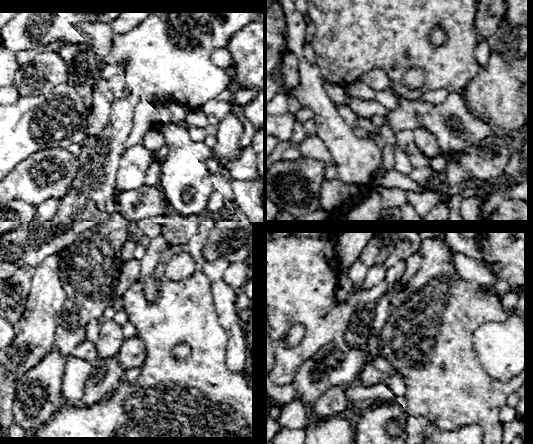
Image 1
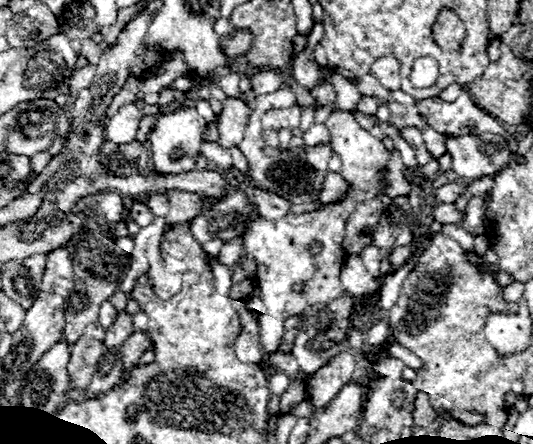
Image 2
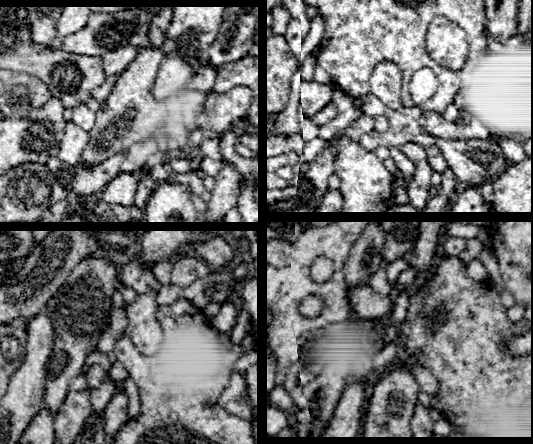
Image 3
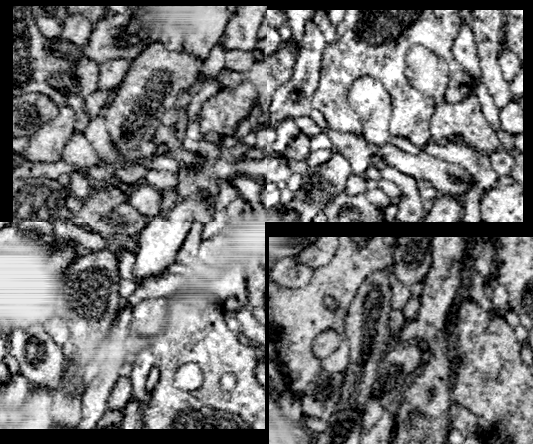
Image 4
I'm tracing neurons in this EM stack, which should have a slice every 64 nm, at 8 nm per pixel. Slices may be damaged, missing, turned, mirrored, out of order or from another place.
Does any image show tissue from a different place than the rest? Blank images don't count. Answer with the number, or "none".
none

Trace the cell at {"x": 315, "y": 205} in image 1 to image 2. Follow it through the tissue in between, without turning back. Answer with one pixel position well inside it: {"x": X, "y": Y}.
{"x": 297, "y": 174}

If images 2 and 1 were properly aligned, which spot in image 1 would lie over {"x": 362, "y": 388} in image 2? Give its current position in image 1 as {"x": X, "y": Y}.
{"x": 355, "y": 417}

